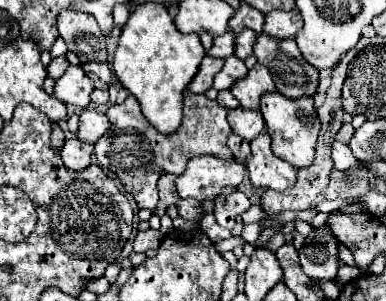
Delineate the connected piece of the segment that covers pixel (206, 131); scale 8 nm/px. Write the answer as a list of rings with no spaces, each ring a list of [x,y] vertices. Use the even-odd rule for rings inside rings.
[[[186,91],[184,95],[184,119],[182,127],[174,135],[160,135],[140,113],[140,103],[130,95],[122,105],[110,107],[106,111],[112,127],[110,131],[96,143],[94,155],[100,163],[100,167],[110,169],[118,175],[122,185],[128,193],[136,199],[138,209],[154,209],[158,203],[158,189],[156,183],[160,179],[160,173],[174,173],[180,175],[186,167],[186,163],[192,157],[198,155],[212,155],[224,161],[232,161],[230,149],[226,145],[226,139],[230,135],[230,125],[226,121],[226,109],[218,107],[216,101],[208,99],[206,95],[196,95],[192,91]]]

